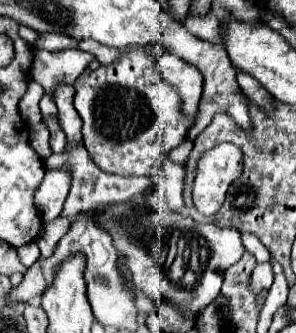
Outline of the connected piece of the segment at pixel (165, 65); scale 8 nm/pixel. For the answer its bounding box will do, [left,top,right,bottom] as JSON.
[155,53,203,121]

